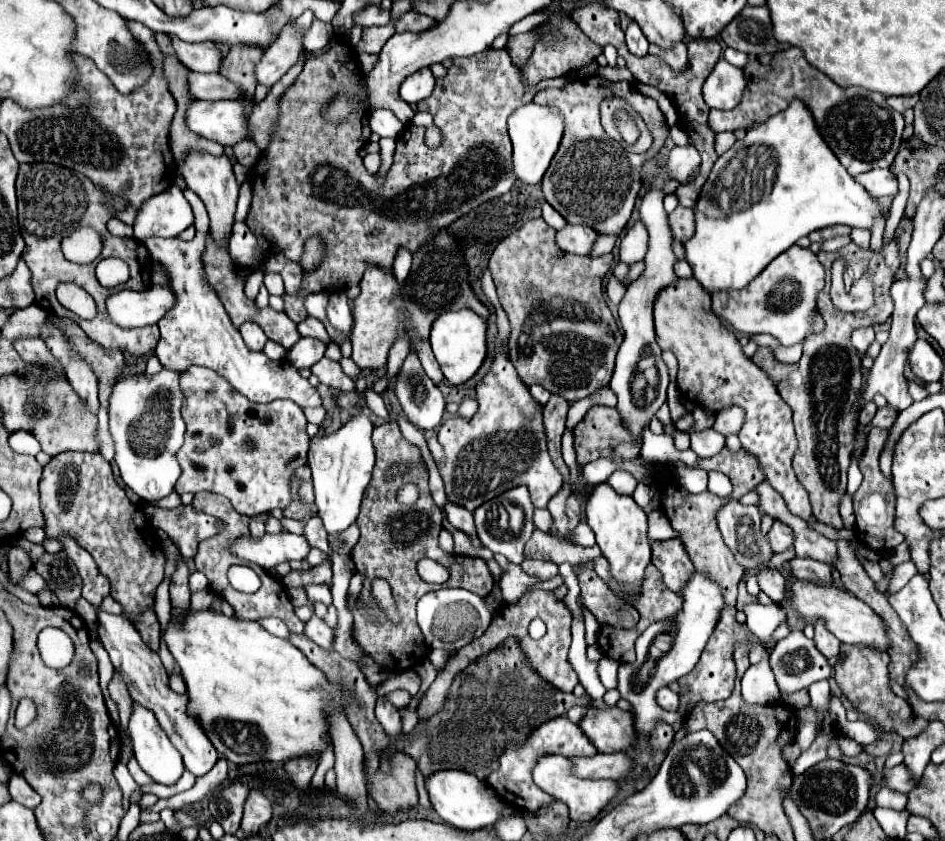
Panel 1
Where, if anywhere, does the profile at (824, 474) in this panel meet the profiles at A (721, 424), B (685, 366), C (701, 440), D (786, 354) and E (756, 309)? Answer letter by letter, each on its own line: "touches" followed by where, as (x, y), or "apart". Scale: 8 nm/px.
A: apart
B: touches (794, 430)
C: apart
D: touches (784, 362)
E: touches (820, 262)

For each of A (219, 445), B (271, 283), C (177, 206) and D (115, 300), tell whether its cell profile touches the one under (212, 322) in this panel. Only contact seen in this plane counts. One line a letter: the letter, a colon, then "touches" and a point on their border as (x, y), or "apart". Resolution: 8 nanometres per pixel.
A: touches (240, 392)
B: apart
C: touches (190, 206)
D: touches (173, 303)

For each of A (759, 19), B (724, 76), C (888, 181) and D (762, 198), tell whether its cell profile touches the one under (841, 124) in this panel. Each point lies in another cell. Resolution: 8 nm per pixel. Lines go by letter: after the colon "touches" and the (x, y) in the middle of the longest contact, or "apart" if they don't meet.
A: touches (768, 52)
B: touches (742, 96)
C: touches (871, 169)
D: touches (815, 126)

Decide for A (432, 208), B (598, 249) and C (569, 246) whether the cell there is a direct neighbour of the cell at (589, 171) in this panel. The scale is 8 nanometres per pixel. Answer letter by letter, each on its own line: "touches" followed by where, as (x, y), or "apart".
A: touches (551, 87)
B: touches (607, 235)
C: touches (585, 225)

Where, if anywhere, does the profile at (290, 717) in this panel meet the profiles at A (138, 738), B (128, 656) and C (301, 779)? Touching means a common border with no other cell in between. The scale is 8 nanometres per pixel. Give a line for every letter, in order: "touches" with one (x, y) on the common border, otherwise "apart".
A: apart
B: touches (202, 729)
C: touches (302, 755)

